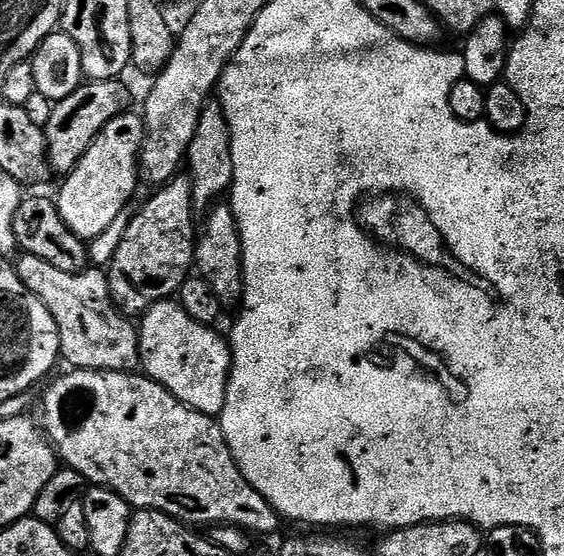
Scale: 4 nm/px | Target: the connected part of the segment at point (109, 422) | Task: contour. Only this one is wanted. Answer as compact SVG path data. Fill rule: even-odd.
M73 369L68 372L70 375L61 375L45 392L39 395L39 407L41 403L41 415L39 414L39 426L45 433L45 438L53 445L57 452L57 458L68 470L78 471L90 484L98 487L106 487L119 497L129 502L130 508L144 509L146 511L162 511L164 515L170 515L179 523L186 525L197 525L193 523L205 523L204 525L232 525L240 527L246 533L258 531L261 535L269 535L283 520L277 511L265 498L251 486L243 477L243 473L237 468L233 460L231 449L221 432L221 424L214 416L204 415L195 409L191 409L186 403L180 403L168 389L159 385L144 373L130 373L128 371L83 371Z

